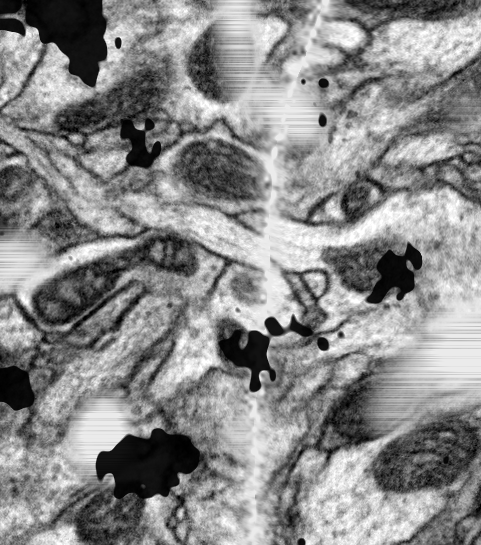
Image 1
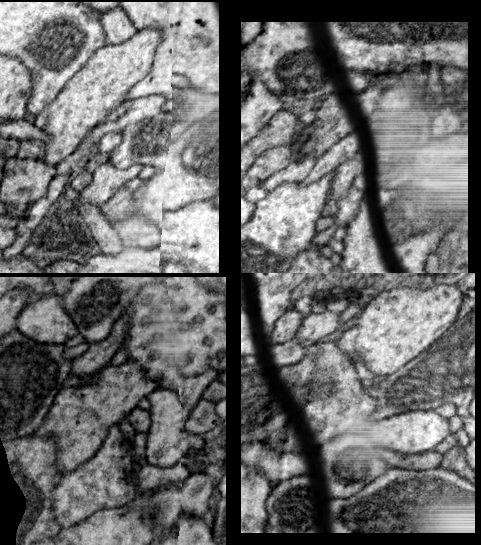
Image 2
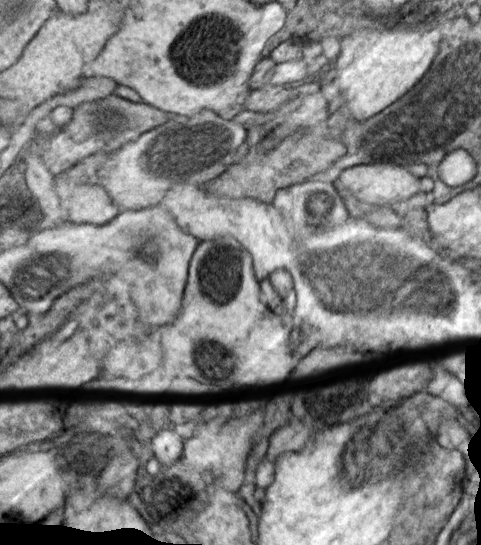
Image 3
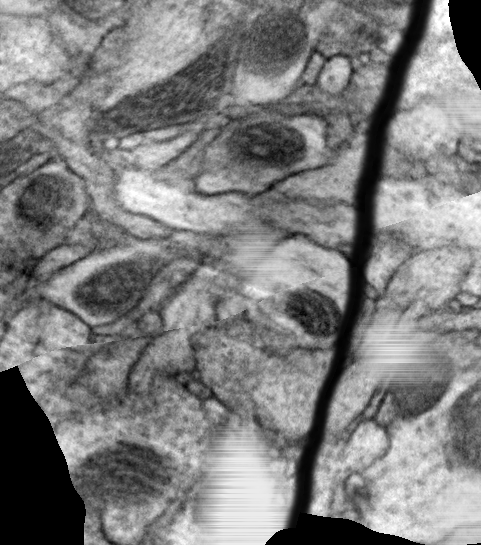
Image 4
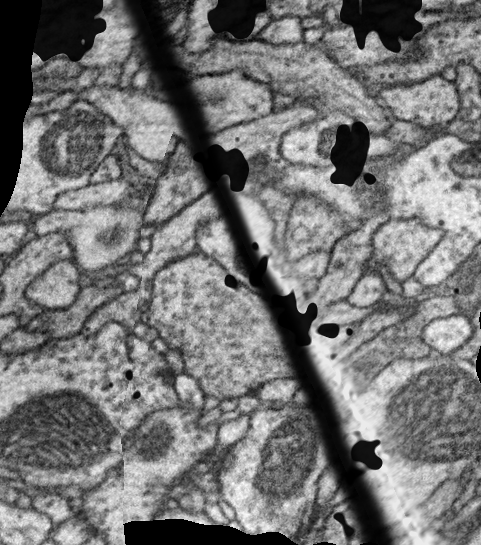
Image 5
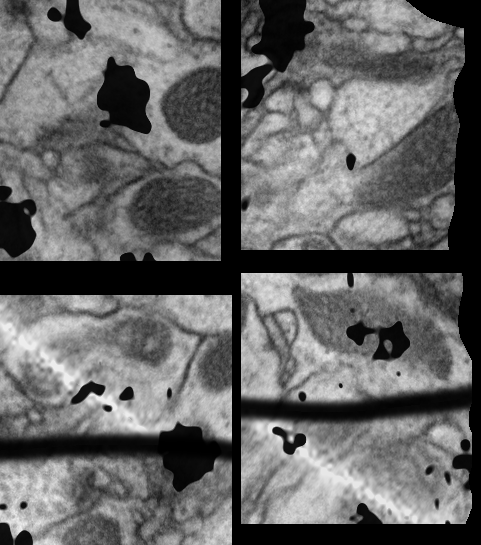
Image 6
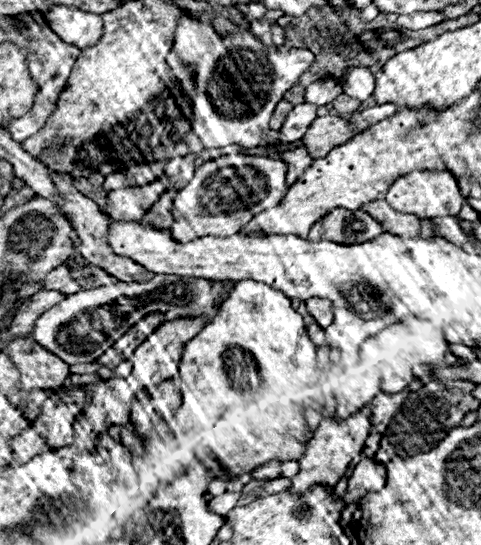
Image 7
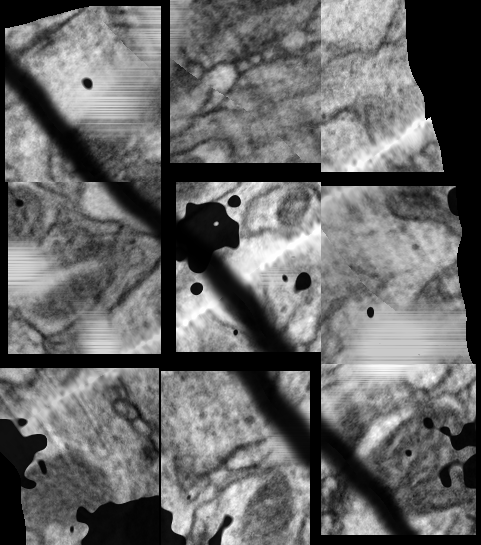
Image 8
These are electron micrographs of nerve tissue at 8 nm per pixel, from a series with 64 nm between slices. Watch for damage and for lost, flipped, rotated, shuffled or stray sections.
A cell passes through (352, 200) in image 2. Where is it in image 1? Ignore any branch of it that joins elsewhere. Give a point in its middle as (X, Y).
(288, 497)

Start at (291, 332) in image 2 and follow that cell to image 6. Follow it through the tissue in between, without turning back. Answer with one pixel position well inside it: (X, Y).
(254, 118)

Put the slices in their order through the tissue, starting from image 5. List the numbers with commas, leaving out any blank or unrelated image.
5, 8, 4, 7, 1, 6, 3, 2

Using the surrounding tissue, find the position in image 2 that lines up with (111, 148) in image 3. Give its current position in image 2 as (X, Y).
(156, 169)

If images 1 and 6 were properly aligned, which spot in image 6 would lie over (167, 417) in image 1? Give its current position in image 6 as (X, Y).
(140, 463)

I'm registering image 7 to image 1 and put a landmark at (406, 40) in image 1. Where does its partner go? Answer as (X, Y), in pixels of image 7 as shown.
(399, 78)

